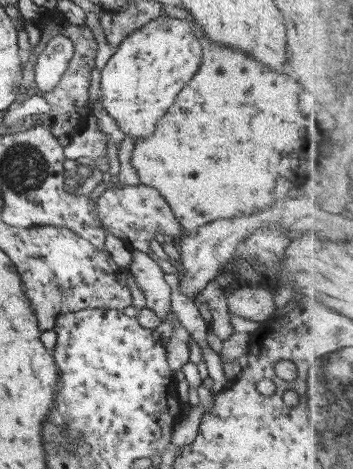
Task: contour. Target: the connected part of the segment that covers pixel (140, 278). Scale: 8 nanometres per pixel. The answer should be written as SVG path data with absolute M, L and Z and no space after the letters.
M132 249L132 275L143 296L145 306L163 320L171 308L171 287L163 279L164 272L155 268L147 253Z

